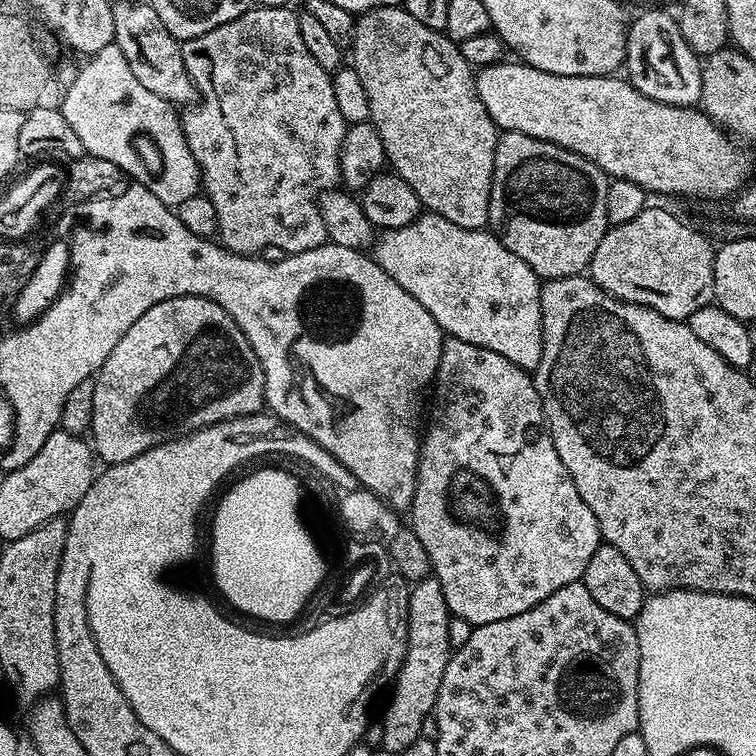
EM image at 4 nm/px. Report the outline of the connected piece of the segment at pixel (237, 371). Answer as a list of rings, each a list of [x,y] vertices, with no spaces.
[[[175,296],[150,306],[150,310],[146,310],[146,314],[142,314],[142,318],[138,318],[138,322],[134,322],[134,326],[130,326],[130,330],[126,330],[126,334],[122,334],[122,338],[118,338],[118,346],[114,346],[114,350],[110,350],[110,358],[106,358],[106,362],[102,362],[94,379],[96,385],[94,386],[94,414],[90,429],[90,444],[95,455],[99,459],[100,456],[104,459],[105,465],[130,462],[130,458],[138,458],[138,454],[142,454],[166,440],[175,440],[178,436],[197,432],[199,428],[205,428],[223,420],[233,420],[235,416],[254,416],[265,407],[262,362],[258,362],[246,334],[242,334],[242,330],[234,322],[234,318],[230,318],[230,314],[226,314],[226,310],[222,310],[222,306],[218,306],[218,302],[201,296]]]

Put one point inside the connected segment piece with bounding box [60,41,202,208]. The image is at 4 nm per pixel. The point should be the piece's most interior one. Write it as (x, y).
(113, 114)

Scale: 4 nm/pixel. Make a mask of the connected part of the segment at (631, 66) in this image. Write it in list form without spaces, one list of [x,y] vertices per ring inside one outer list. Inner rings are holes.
[[[644,12],[636,21],[631,21],[626,79],[639,92],[646,94],[646,98],[679,108],[699,105],[702,94],[701,67],[701,57],[689,46],[686,38],[682,38],[679,19],[673,13],[671,16],[668,12]]]

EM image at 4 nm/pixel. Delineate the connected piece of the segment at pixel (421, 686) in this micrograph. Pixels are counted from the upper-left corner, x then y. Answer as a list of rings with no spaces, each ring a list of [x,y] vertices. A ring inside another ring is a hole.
[[[433,575],[417,580],[411,585],[408,594],[408,645],[404,651],[404,661],[396,671],[396,679],[391,685],[392,697],[388,709],[382,715],[383,751],[403,754],[410,742],[425,735],[424,723],[429,723],[436,710],[438,686],[442,686],[442,674],[446,674],[448,659],[453,654],[452,644],[453,617],[446,606],[446,594]]]

